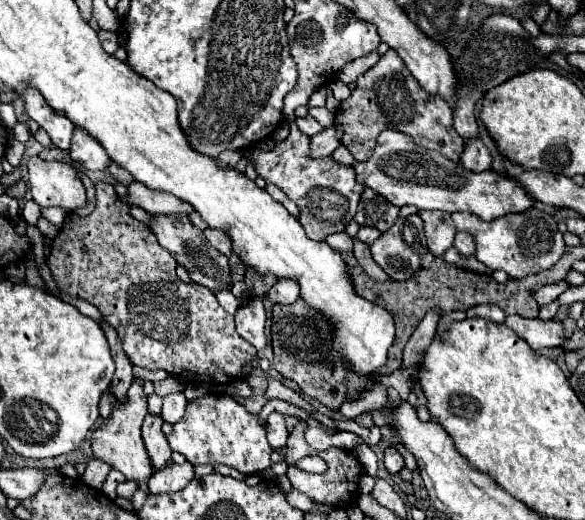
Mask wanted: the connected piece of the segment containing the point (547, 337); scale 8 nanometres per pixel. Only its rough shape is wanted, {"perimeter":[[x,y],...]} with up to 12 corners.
{"perimeter":[[558,319],[504,321],[532,349],[564,347],[566,333]]}

